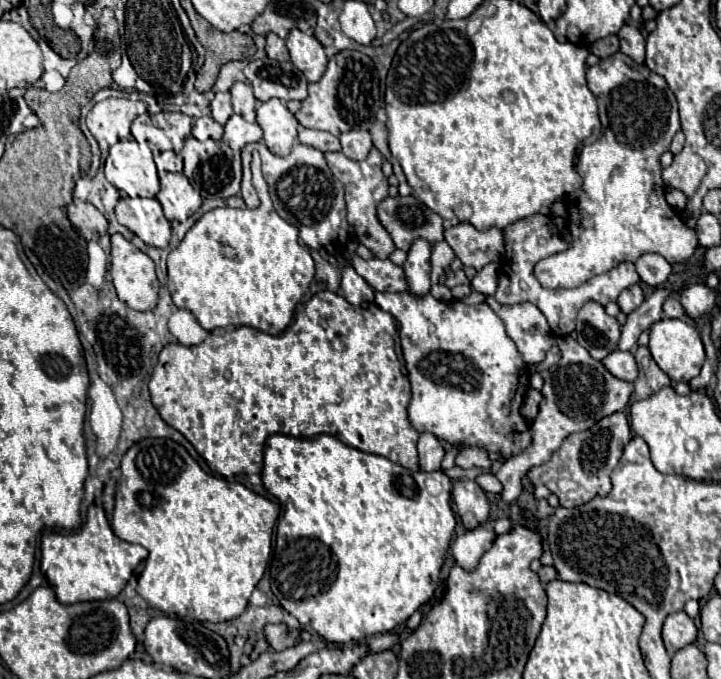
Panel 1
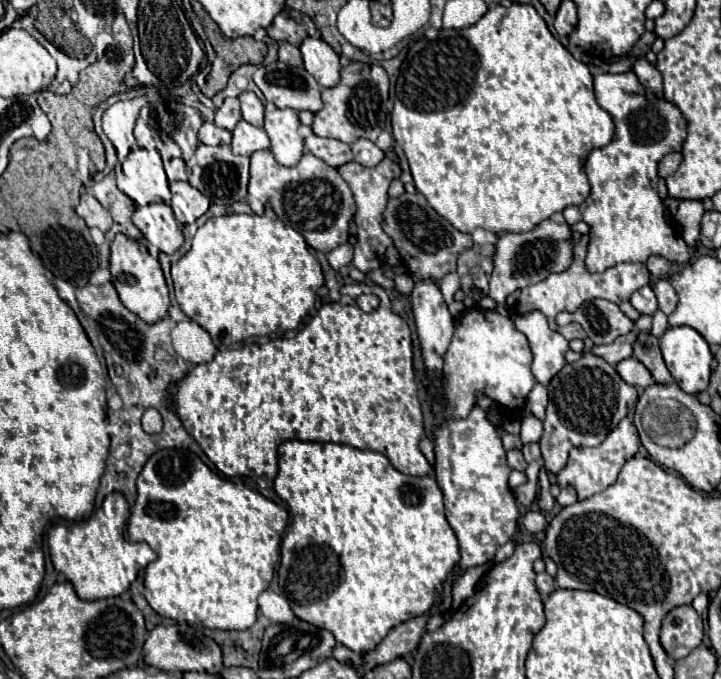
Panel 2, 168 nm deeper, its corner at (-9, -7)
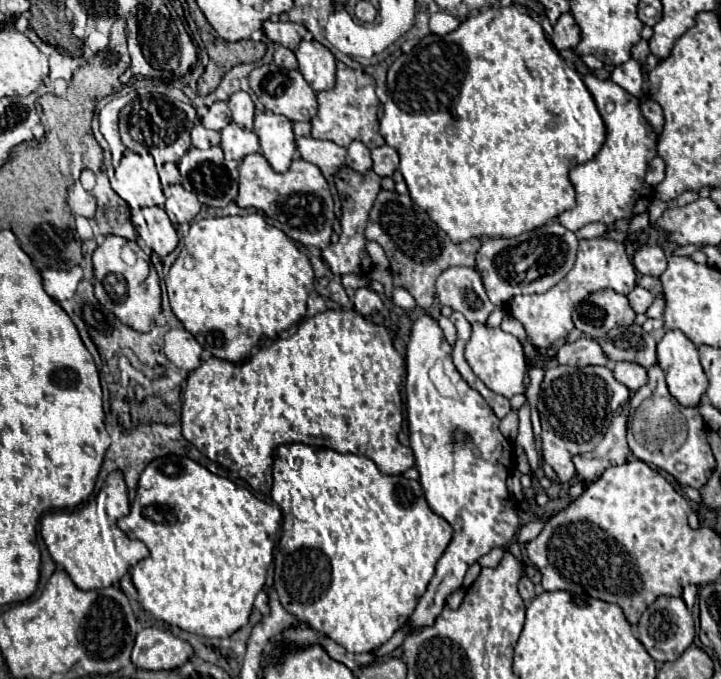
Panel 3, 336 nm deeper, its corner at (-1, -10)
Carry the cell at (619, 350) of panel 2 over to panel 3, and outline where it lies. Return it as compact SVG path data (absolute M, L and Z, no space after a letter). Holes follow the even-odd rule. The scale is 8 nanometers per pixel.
M581 337L571 345L563 345L557 355L559 365L607 365L609 359L601 345L593 339Z

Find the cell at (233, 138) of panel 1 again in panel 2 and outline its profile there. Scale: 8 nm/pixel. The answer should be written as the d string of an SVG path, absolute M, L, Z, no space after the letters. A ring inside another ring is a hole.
M241 120L233 130L233 152L239 156L251 156L257 150L269 148L269 136L263 128L255 128L249 122Z

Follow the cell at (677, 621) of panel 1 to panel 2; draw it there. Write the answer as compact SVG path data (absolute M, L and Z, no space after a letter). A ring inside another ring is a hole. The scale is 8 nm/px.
M687 604L673 608L663 618L659 640L667 656L675 660L685 658L703 640L701 616L693 610L693 606L687 606Z

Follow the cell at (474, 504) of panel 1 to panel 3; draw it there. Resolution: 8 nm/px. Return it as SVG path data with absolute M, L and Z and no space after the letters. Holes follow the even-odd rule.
M421 313L411 327L405 393L409 439L415 453L415 467L421 475L419 483L433 513L453 527L453 539L437 563L435 577L407 621L409 633L417 633L435 623L445 607L445 599L461 589L465 571L477 563L481 555L511 541L519 527L519 515L505 485L513 467L513 445L501 435L499 419L493 409L457 373L451 361L451 345L447 343L443 329L427 313ZM441 359L443 373L447 373L455 391L451 395L441 395L429 379L429 371Z

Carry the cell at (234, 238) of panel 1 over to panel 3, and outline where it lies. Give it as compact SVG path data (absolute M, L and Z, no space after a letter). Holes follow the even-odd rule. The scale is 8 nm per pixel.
M249 213L245 217L211 217L211 219L201 219L201 221L195 221L191 223L191 229L185 237L185 245L183 245L183 251L179 253L177 261L173 263L169 275L165 277L165 285L167 285L167 293L169 293L169 303L171 303L171 309L175 313L175 317L183 323L183 327L187 331L191 331L195 335L195 339L199 339L199 345L211 353L213 357L219 357L219 359L227 359L227 361L243 361L245 357L249 357L251 349L253 349L253 341L259 341L259 339L265 339L265 337L275 337L277 333L289 329L291 325L295 325L299 319L305 317L305 311L307 311L307 297L309 293L313 291L313 269L311 269L311 263L309 259L297 249L297 245L277 227L269 225L265 221L265 217L261 213Z

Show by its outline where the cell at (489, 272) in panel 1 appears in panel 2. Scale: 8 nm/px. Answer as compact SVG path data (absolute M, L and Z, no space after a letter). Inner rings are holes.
M549 218L543 220L535 230L525 234L501 234L495 242L489 296L497 304L505 304L505 298L511 292L519 288L527 288L527 284L545 280L549 274L565 272L573 260L573 246L575 246L575 240L571 236L571 226L567 222L557 224Z

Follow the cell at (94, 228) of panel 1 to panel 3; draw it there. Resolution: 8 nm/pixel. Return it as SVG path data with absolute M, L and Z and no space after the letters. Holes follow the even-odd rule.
M79 181L71 185L67 203L69 203L69 207L75 215L81 215L81 217L87 217L87 219L91 219L95 215L95 207L97 207L95 197L89 191L85 191Z

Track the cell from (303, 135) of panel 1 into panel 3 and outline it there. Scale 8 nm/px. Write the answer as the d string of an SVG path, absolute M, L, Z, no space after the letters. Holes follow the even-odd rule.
M299 137L297 139L297 149L301 157L321 169L329 183L329 189L334 200L334 213L339 220L342 216L341 201L334 184L334 175L345 165L345 155L347 151L331 141L317 141L313 137Z

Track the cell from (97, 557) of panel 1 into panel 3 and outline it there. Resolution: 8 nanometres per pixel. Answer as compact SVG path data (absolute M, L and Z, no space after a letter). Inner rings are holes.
M113 471L107 477L105 487L99 491L93 511L83 511L83 509L55 511L55 513L47 513L41 519L41 537L47 545L51 559L71 575L71 581L81 591L117 587L121 577L127 573L127 569L135 567L141 559L149 555L145 543L131 541L117 527L117 519L127 513L129 513L127 487L119 471Z

